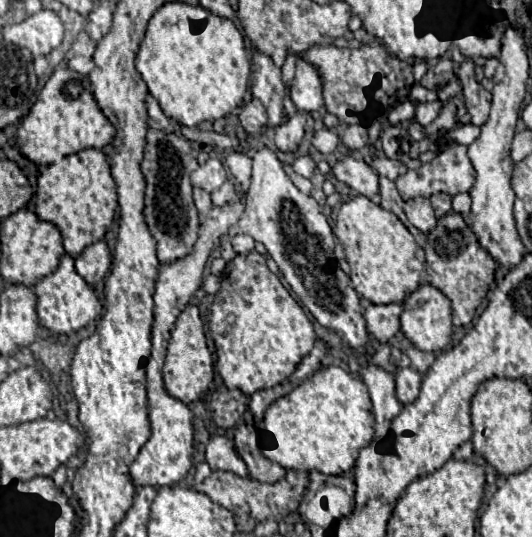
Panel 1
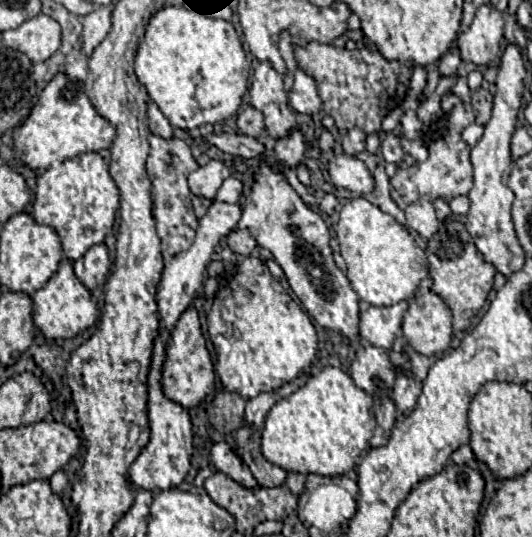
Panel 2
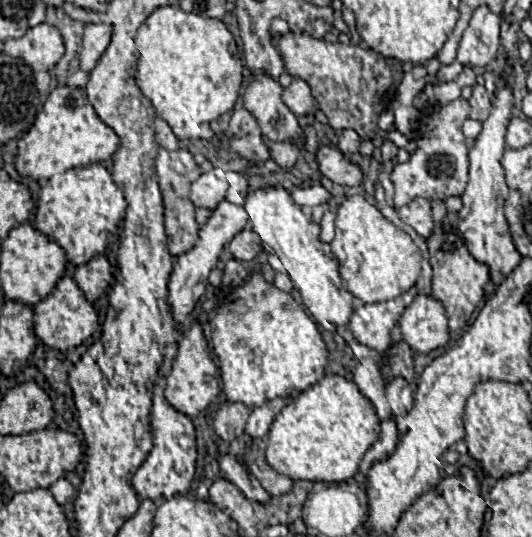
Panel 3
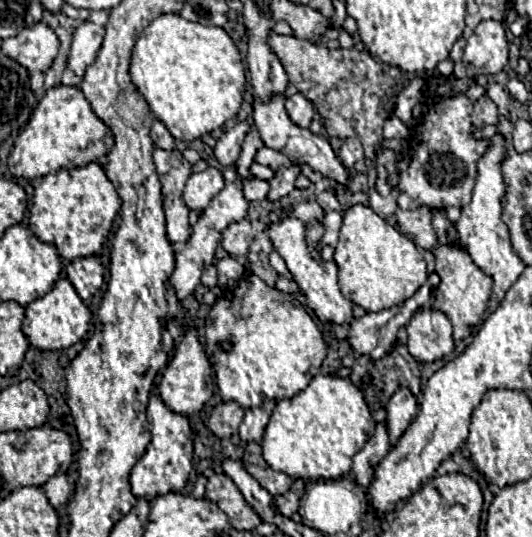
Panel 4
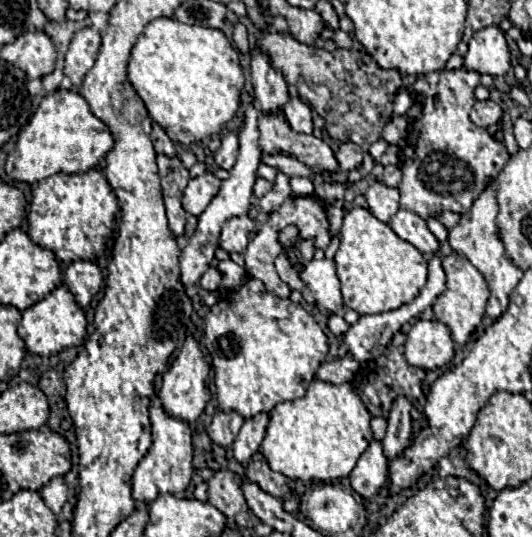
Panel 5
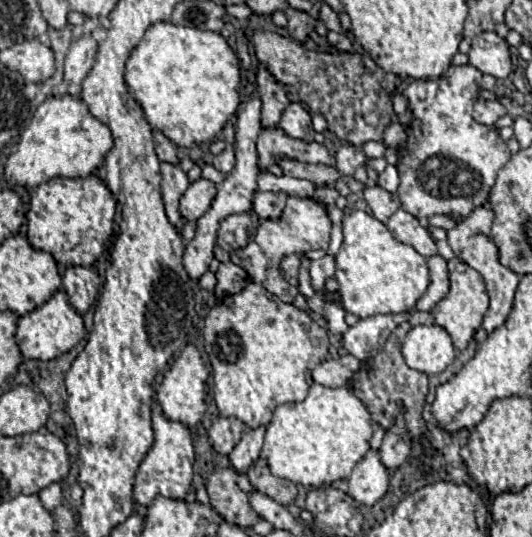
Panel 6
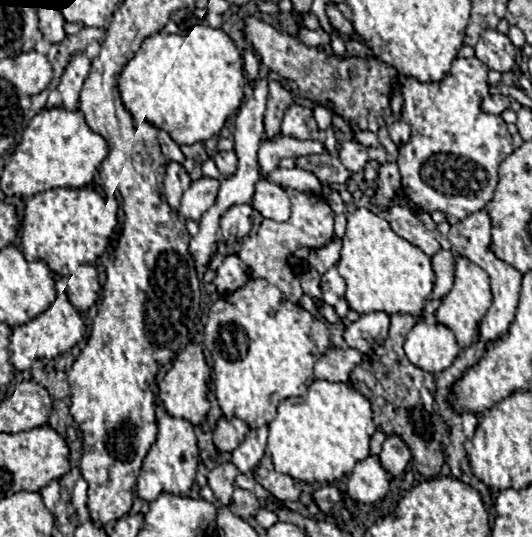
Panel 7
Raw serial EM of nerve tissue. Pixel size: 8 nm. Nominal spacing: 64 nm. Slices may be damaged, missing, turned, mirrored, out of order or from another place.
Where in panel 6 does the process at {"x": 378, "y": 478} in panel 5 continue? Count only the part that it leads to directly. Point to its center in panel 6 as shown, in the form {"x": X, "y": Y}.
{"x": 368, "y": 483}

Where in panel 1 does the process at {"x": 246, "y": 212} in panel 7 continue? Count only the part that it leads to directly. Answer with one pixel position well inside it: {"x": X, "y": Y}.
{"x": 242, "y": 244}

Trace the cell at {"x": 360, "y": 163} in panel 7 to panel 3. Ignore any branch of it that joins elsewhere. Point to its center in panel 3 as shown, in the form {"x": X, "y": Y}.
{"x": 349, "y": 142}

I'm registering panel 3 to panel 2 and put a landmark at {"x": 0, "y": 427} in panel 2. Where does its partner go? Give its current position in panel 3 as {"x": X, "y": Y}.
{"x": 4, "y": 432}

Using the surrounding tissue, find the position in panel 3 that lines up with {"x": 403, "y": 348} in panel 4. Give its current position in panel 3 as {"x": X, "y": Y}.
{"x": 399, "y": 343}

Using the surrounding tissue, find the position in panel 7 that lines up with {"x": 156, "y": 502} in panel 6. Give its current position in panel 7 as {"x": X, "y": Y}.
{"x": 159, "y": 496}

